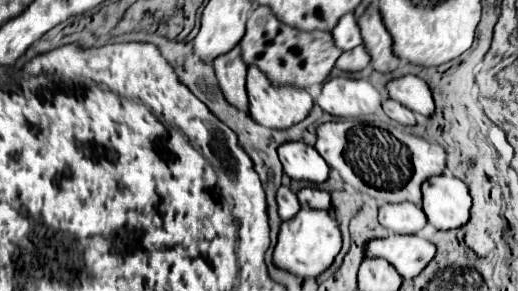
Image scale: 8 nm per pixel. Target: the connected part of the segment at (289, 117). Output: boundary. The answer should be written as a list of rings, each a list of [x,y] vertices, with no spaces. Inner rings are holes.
[[[257,68],[247,70],[247,92],[253,120],[275,130],[285,130],[305,120],[315,104],[311,94],[299,88],[273,88]]]

